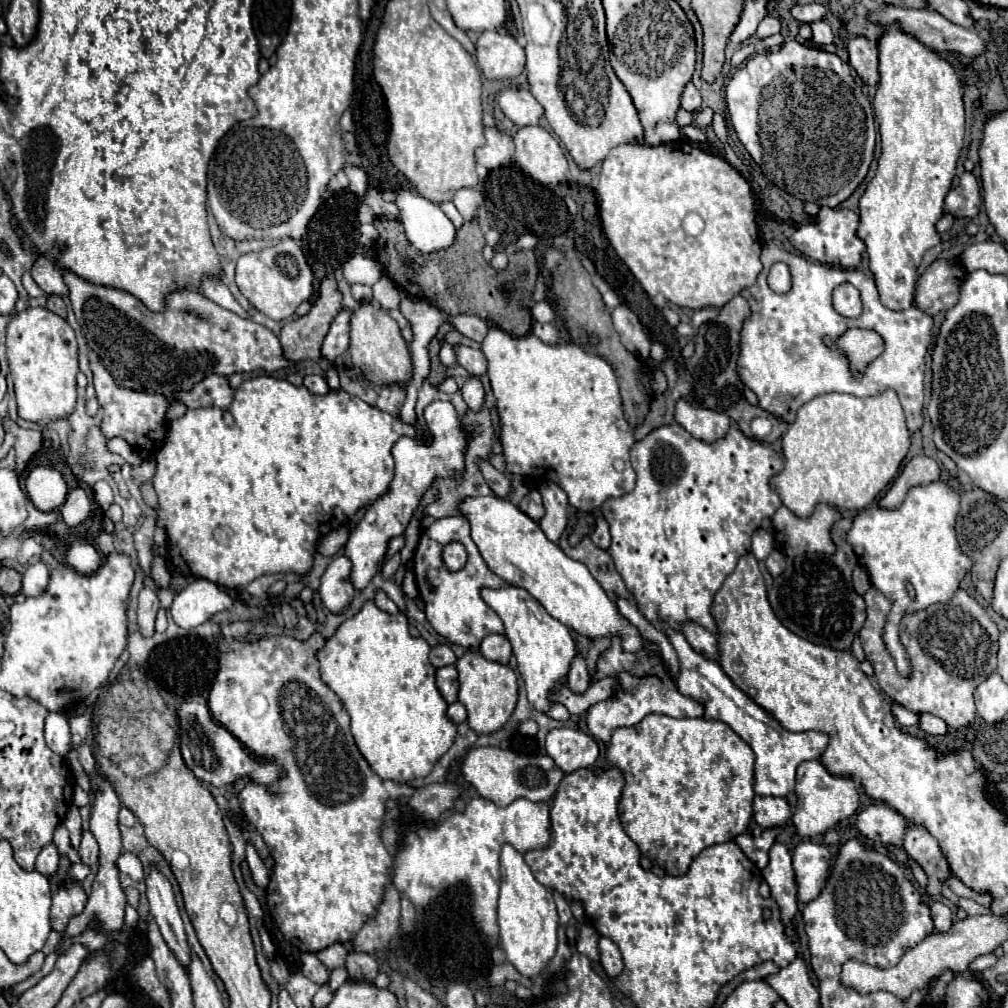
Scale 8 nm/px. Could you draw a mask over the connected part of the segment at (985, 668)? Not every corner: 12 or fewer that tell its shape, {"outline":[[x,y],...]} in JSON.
{"outline":[[958,590],[908,614],[912,674],[884,650],[888,598],[864,594],[862,648],[896,704],[952,728],[996,670],[998,628]]}

